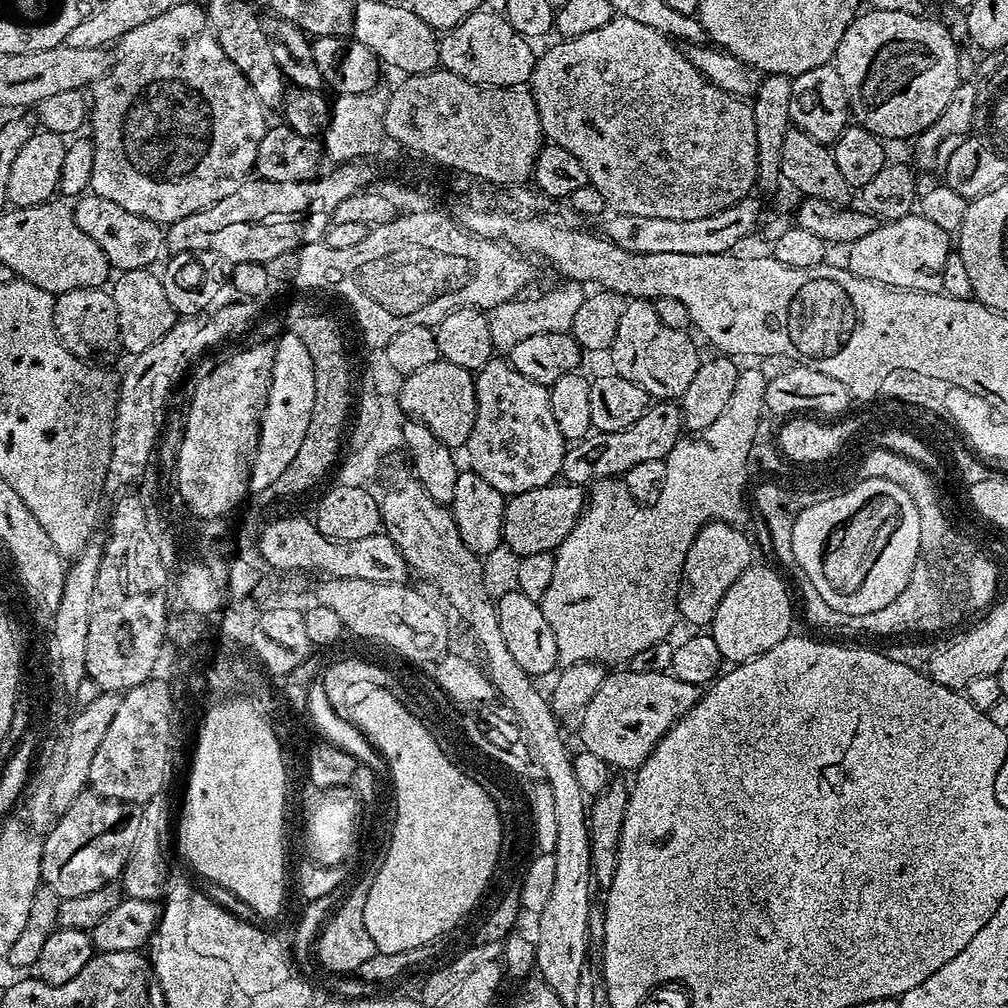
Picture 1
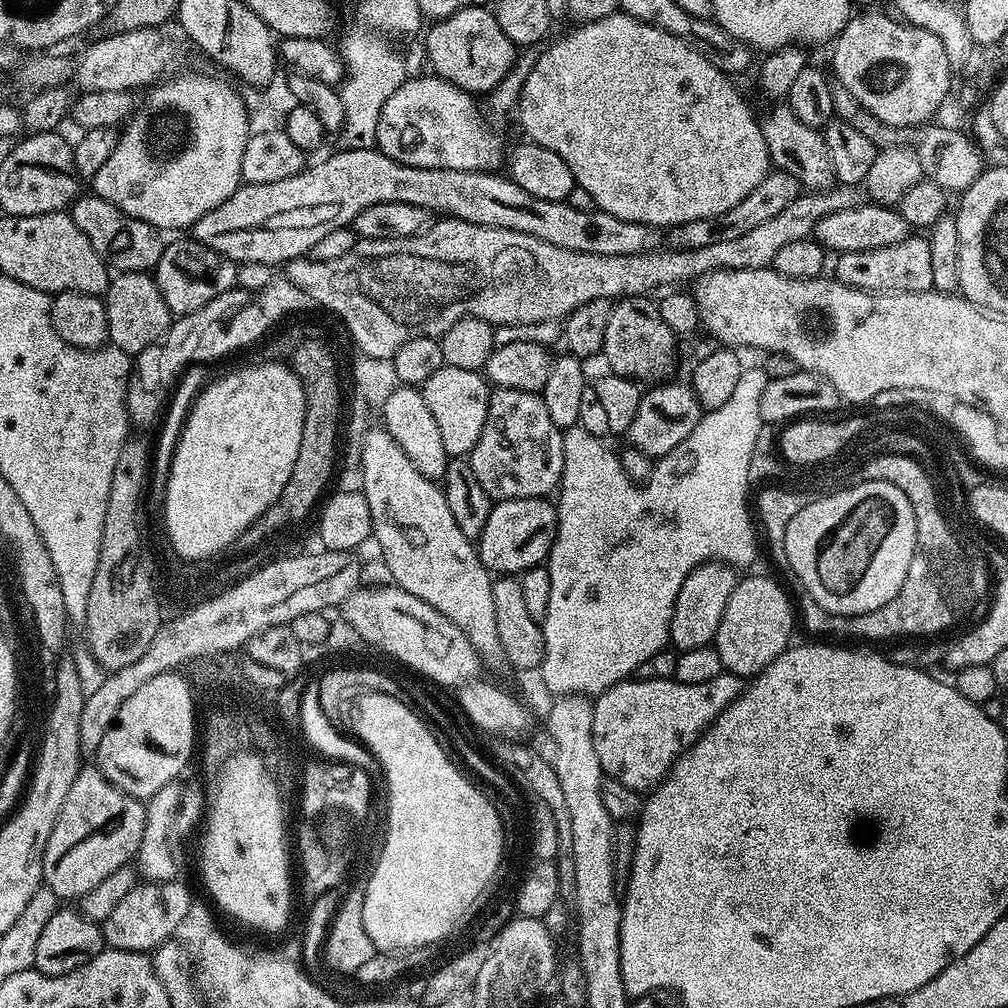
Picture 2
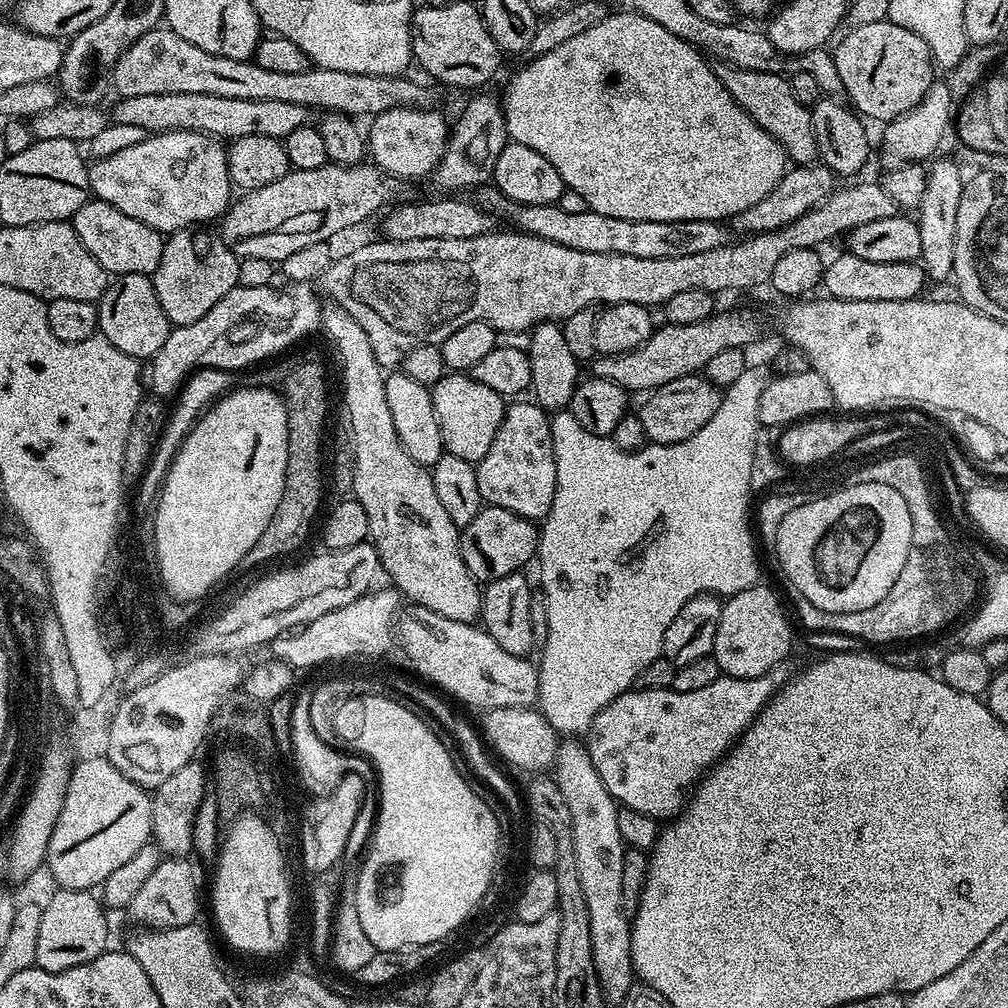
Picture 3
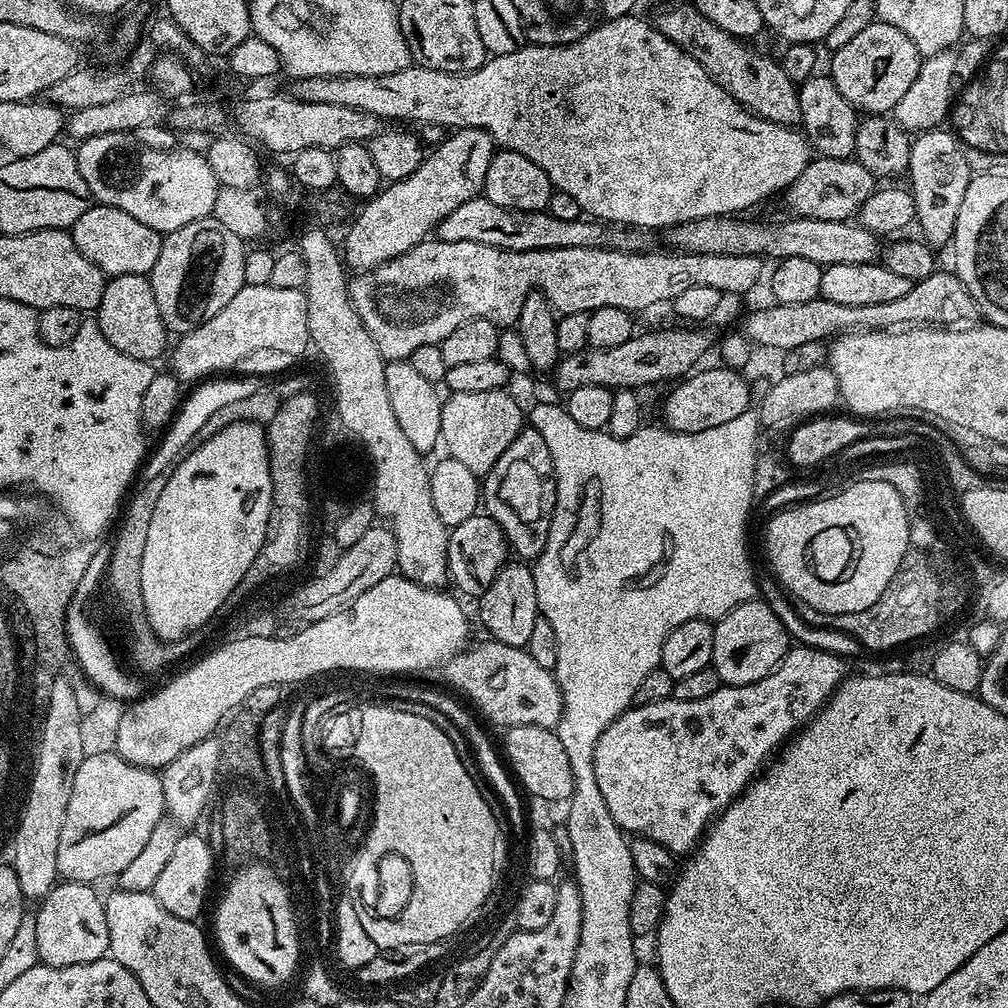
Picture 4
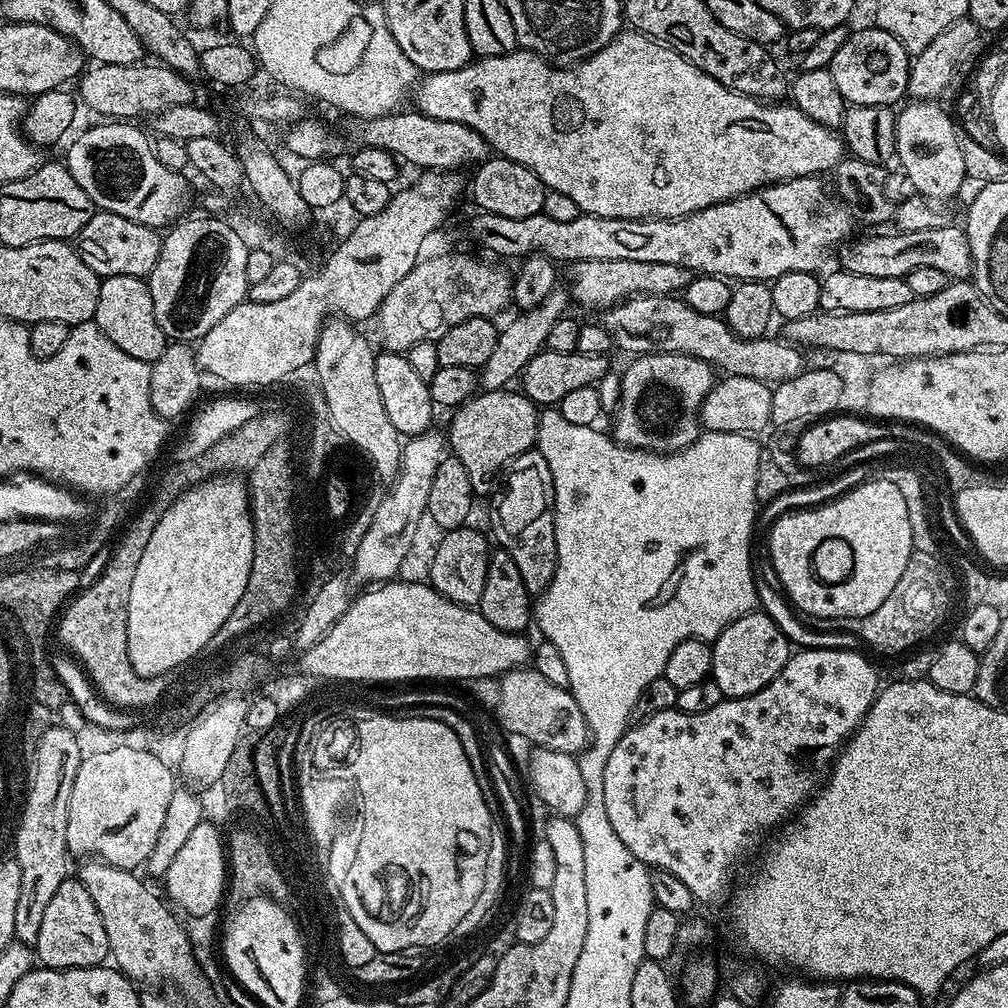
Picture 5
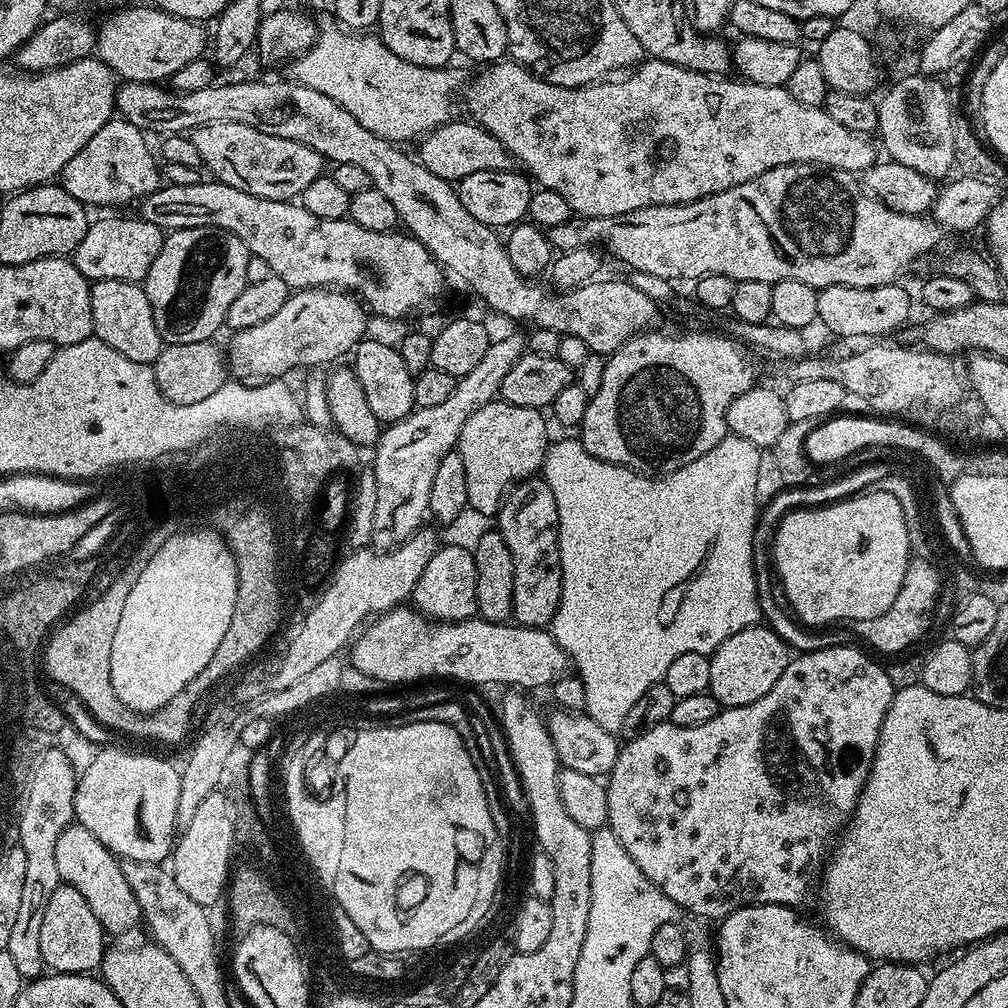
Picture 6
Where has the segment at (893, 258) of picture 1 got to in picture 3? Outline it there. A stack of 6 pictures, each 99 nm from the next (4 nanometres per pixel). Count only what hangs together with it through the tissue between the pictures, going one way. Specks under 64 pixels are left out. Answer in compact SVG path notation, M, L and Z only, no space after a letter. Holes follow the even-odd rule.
M851 254L836 256L827 261L822 288L833 300L850 302L902 302L914 300L926 285L924 269L916 262L866 262Z

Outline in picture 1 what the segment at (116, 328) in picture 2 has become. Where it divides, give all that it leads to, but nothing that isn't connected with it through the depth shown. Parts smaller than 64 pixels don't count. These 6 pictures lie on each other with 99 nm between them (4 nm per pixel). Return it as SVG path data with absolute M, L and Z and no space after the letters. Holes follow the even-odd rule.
M152 268L126 270L111 281L110 291L114 298L114 307L118 310L118 330L120 331L120 347L128 354L142 350L150 350L158 338L176 325L178 313L170 306L170 298L166 298L166 290L162 290L159 275Z

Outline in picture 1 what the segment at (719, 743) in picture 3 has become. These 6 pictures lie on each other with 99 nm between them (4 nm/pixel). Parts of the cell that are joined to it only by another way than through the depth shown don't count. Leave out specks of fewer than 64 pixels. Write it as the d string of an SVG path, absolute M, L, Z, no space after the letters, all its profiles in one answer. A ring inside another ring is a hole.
M613 672L613 676L605 675L598 694L579 713L581 745L583 751L602 758L613 769L635 770L643 766L656 743L700 701L702 692L697 685L682 682L668 672Z

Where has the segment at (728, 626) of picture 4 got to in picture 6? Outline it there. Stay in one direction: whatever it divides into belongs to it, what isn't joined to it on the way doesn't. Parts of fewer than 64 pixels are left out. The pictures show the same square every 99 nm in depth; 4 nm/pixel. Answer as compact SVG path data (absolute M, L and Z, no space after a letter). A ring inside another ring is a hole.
M763 623L752 624L746 630L738 630L738 634L730 634L722 646L710 653L710 686L708 691L721 709L734 706L750 706L750 702L758 702L782 678L782 670L786 670L790 659L790 649L784 639L774 629Z

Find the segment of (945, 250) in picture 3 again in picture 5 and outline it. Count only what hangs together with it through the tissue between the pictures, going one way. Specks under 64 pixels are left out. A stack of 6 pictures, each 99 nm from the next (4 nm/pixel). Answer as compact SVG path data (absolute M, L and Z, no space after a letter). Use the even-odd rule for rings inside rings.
M912 98L895 113L894 156L897 161L900 159L901 170L908 175L909 182L916 187L913 189L919 195L933 202L948 202L944 200L959 194L960 187L966 184L966 177L955 133L957 125L950 112L948 117L947 110L936 104L939 103L932 98Z

